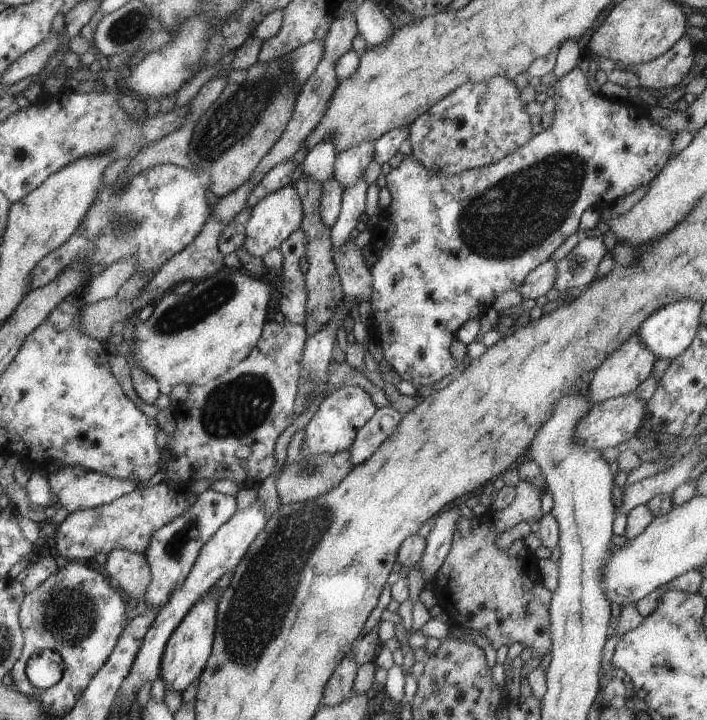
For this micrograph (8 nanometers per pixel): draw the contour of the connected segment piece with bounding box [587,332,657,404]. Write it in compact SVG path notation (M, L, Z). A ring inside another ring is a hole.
M632 334L614 353L611 353L601 366L595 369L588 380L589 399L593 404L605 402L632 391L637 391L652 374L657 356L649 350L636 334Z

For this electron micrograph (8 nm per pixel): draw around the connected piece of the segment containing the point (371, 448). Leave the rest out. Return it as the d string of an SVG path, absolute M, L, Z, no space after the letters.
M382 407L377 410L351 446L353 467L362 465L378 451L378 448L399 428L401 418L402 414L392 407Z

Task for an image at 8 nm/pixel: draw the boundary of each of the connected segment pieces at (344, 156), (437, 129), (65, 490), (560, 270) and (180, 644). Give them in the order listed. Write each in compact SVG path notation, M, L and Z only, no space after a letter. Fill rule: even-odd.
M365 141L337 154L333 167L337 182L342 183L345 188L356 184L359 176L365 174L366 168L374 159L374 144L374 141Z
M502 76L480 83L467 83L458 88L409 126L408 140L412 143L410 156L431 170L444 171L452 176L490 165L515 152L520 146L526 145L532 137L531 116L524 110L524 102L520 100L518 90L514 81Z
M82 467L60 468L59 472L49 474L47 478L56 504L60 508L65 508L69 513L78 510L94 509L98 506L109 504L112 500L117 500L123 495L132 493L138 485L93 471L86 471Z
M602 234L593 238L582 236L572 252L556 262L557 278L553 289L576 293L590 286L597 278L600 262L609 252L602 237Z
M212 591L202 596L170 636L161 661L161 674L166 691L176 690L182 694L194 680L204 673L209 658L212 656L213 641L217 635L219 600L219 596Z

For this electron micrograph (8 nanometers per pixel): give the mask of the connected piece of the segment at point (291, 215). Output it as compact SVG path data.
M288 184L284 188L268 194L254 208L251 208L251 216L246 228L246 240L242 247L254 257L265 257L271 249L279 248L286 238L301 229L303 220L303 207L298 192Z

